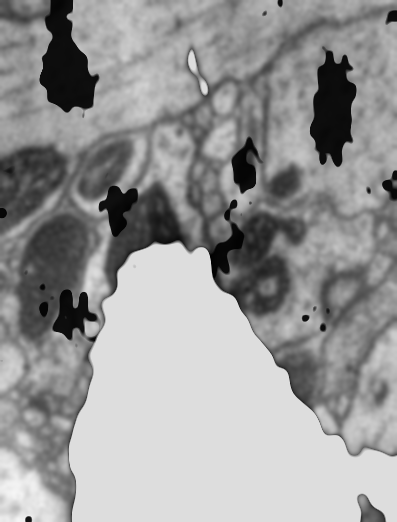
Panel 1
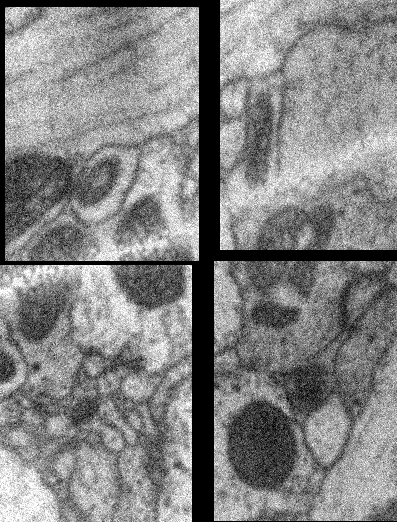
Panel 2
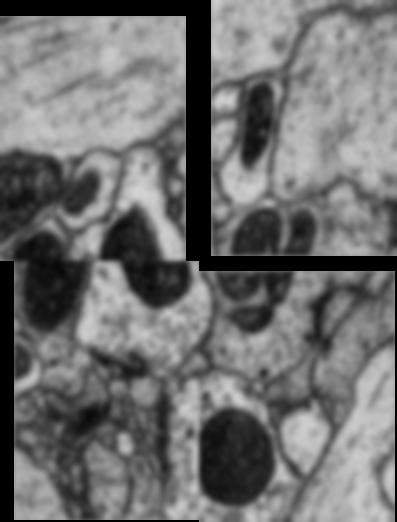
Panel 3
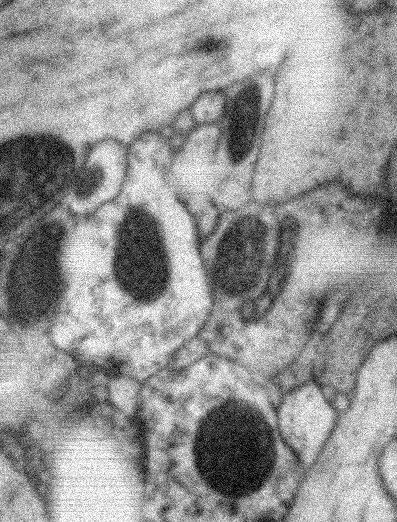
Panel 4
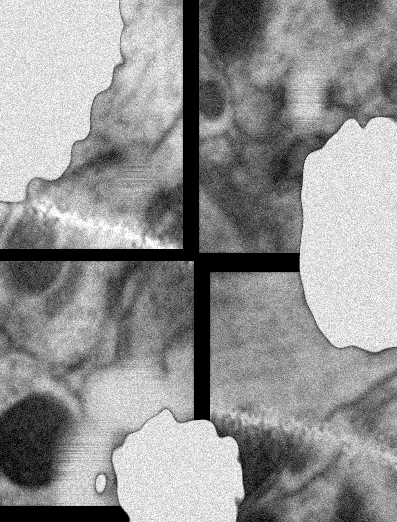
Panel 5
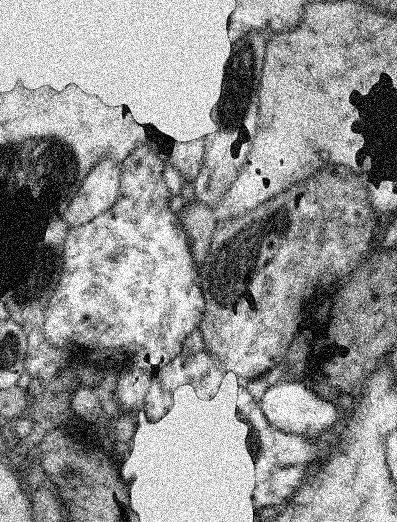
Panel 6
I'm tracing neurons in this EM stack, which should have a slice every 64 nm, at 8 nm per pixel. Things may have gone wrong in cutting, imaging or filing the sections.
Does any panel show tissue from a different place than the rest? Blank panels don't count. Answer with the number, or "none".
none

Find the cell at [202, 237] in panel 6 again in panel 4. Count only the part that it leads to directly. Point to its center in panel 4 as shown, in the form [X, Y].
[199, 205]

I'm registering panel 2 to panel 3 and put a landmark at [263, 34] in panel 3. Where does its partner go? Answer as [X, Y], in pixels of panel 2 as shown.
[261, 33]

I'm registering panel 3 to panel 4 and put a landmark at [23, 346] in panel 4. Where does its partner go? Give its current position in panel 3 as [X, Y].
[37, 343]

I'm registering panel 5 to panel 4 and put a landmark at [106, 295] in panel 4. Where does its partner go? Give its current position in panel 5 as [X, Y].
[318, 29]

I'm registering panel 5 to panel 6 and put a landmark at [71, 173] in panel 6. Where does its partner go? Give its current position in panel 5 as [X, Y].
[283, 440]

